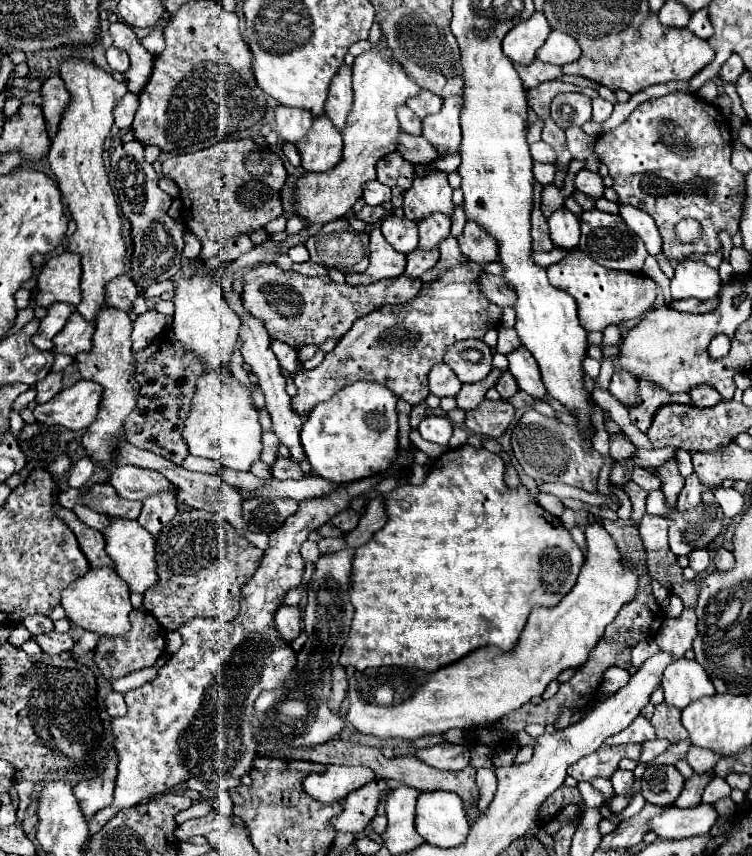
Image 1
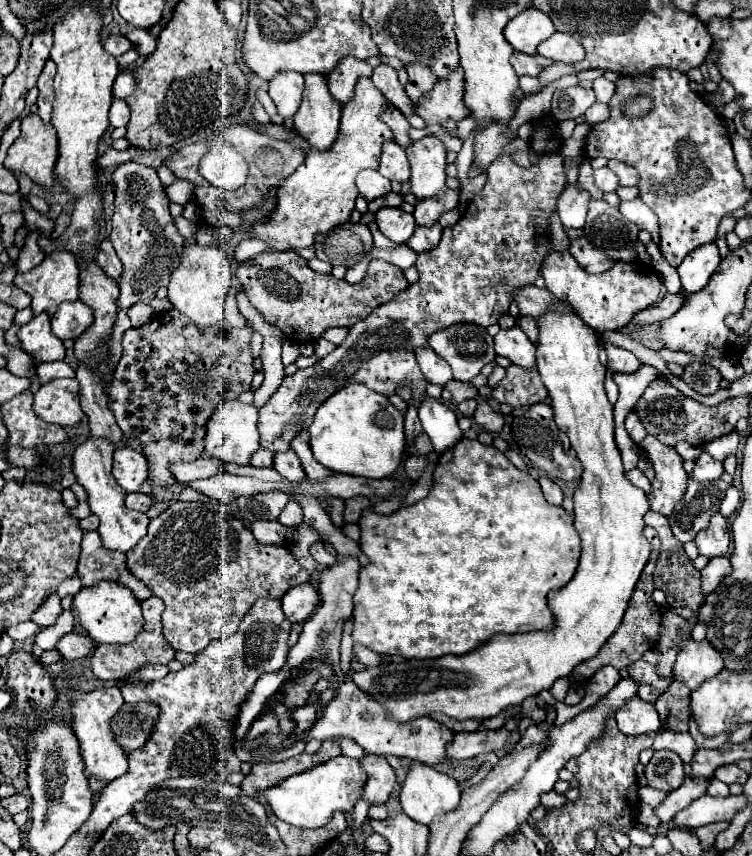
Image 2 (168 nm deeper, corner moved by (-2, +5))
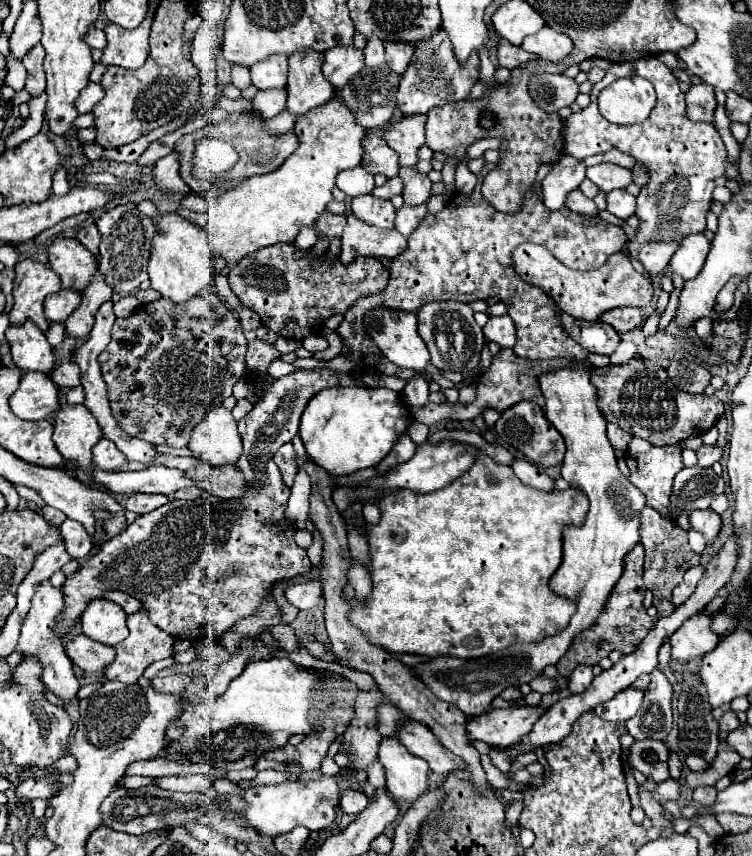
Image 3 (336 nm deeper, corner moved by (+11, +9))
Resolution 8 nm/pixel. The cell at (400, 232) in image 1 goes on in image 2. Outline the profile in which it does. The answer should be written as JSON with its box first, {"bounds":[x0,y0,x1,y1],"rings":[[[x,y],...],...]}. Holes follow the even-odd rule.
{"bounds":[376,208,416,244],"rings":[[[380,208],[376,212],[376,224],[380,232],[396,244],[406,244],[416,230],[414,216],[400,208]]]}

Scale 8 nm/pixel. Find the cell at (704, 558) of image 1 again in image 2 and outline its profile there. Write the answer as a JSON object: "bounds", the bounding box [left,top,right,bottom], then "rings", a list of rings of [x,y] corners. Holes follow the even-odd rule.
{"bounds":[694,514,730,556],"rings":[[[714,514],[710,526],[702,530],[694,542],[702,556],[724,556],[730,546],[730,532],[726,526],[726,518],[722,514]]]}

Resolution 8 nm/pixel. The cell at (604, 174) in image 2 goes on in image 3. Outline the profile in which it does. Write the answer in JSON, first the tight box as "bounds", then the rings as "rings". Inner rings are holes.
{"bounds":[587,164,633,192],"rings":[[[597,164],[587,168],[587,178],[599,186],[603,192],[611,192],[615,188],[627,188],[633,182],[633,174],[627,168],[617,164]]]}

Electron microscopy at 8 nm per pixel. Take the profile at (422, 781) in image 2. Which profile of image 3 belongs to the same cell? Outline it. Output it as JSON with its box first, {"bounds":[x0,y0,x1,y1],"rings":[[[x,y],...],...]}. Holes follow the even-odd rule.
{"bounds":[377,738,427,804],"rings":[[[383,738],[377,760],[385,768],[387,790],[397,802],[413,804],[427,788],[427,762],[413,756],[399,738]]]}

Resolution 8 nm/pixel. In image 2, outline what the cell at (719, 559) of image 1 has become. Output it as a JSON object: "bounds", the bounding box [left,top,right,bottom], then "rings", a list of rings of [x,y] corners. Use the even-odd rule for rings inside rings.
{"bounds":[700,556,732,594],"rings":[[[728,556],[710,558],[710,562],[706,564],[706,568],[702,568],[700,572],[702,572],[702,592],[708,594],[708,592],[712,592],[728,574],[732,574],[730,558],[728,558]]]}

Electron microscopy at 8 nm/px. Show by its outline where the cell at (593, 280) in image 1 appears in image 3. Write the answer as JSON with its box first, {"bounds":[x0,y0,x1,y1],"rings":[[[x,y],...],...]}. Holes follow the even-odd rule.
{"bounds":[511,244,653,322],"rings":[[[521,244],[511,252],[511,262],[515,266],[515,272],[527,282],[533,284],[545,292],[557,302],[557,306],[579,320],[595,322],[599,316],[611,308],[617,306],[635,306],[643,308],[653,298],[653,284],[649,278],[639,274],[629,258],[623,252],[613,254],[601,268],[591,272],[579,272],[563,266],[545,246],[539,244]],[[515,260],[515,262],[513,262]]]}

